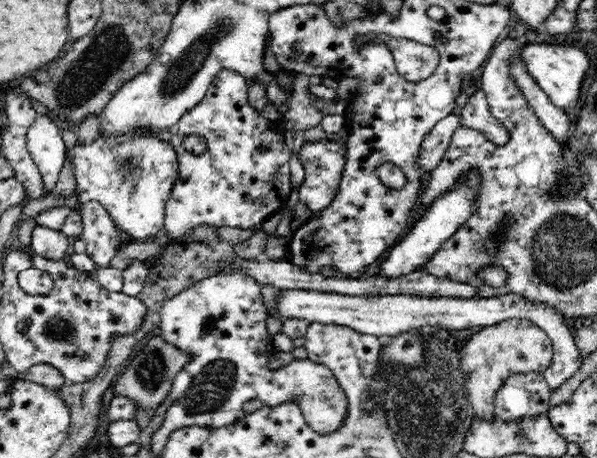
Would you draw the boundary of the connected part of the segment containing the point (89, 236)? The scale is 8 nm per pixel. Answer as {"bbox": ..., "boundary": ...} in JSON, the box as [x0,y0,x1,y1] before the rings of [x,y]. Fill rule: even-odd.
{"bbox":[81,202,128,268],"boundary":[[[100,202],[81,205],[83,231],[81,239],[86,243],[86,254],[94,260],[96,268],[106,267],[117,254],[121,244],[128,240],[108,215],[108,210]]]}

